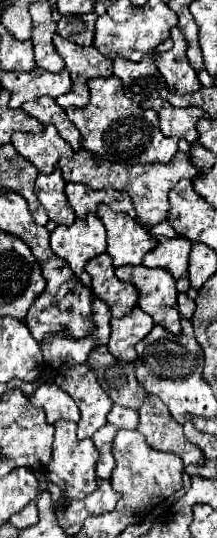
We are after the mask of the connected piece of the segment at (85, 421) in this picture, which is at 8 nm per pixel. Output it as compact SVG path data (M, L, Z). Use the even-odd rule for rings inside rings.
M73 365L65 373L57 375L55 383L79 405L81 419L77 423L77 437L93 437L93 433L107 423L107 413L113 407L111 397L99 385L95 373L87 365Z

